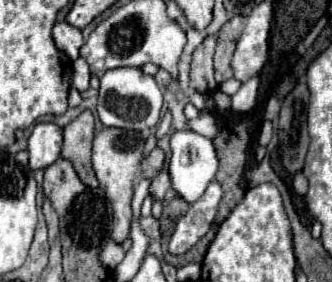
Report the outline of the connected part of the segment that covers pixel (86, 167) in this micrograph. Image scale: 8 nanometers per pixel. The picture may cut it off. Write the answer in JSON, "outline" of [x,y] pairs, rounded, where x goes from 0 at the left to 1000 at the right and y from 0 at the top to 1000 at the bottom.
{"outline":[[[259,387],[241,401],[235,422],[205,436],[187,465],[193,507],[187,507],[187,557],[205,564],[235,628],[247,635],[253,656],[265,663],[295,663],[277,571],[271,571],[271,528],[277,528],[277,493],[283,493],[283,415]]]}

